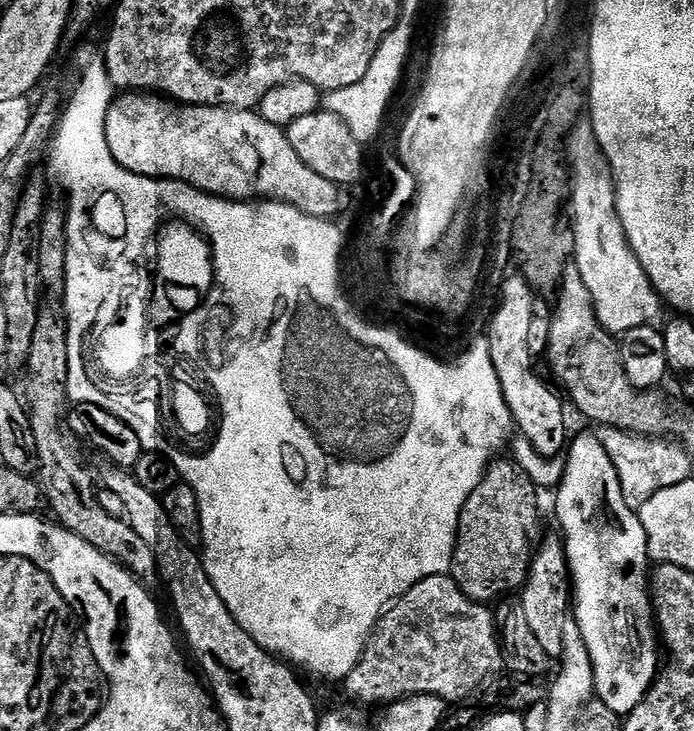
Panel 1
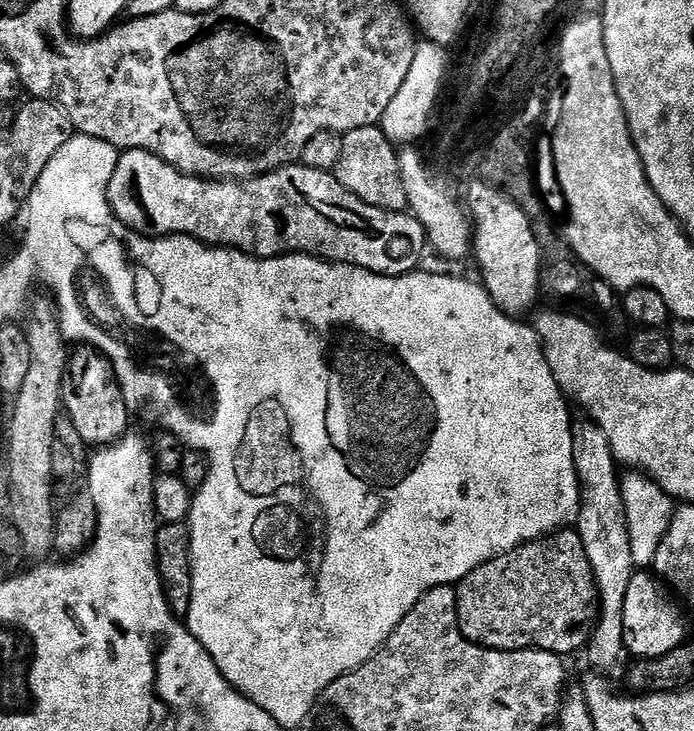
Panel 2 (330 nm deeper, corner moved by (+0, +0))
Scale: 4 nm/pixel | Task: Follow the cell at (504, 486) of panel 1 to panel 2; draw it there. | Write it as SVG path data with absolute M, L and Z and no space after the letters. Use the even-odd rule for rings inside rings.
M560 530L547 538L532 540L520 548L488 560L455 585L456 617L460 633L479 648L493 648L499 652L553 652L568 658L571 652L585 647L598 616L596 579L580 536L574 530Z

